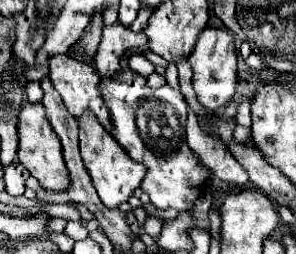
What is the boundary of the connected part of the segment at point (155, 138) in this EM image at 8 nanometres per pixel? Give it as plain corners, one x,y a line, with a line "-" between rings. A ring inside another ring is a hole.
122,55
120,61
126,61
124,67
120,67
114,77
102,77
102,81
98,85
106,107
110,109
110,119
112,119
110,135
128,151
128,155
132,155
132,159
136,159
138,163
142,163
146,167
142,191
150,197
150,201
156,209
188,211
188,209
192,209
194,201
202,193
202,185
208,177
208,169
198,165
196,153
186,143
186,101
184,101
182,93
174,91
170,85
164,85
160,89
150,89
146,77
132,71
132,67
128,65
128,59
130,59
130,55

